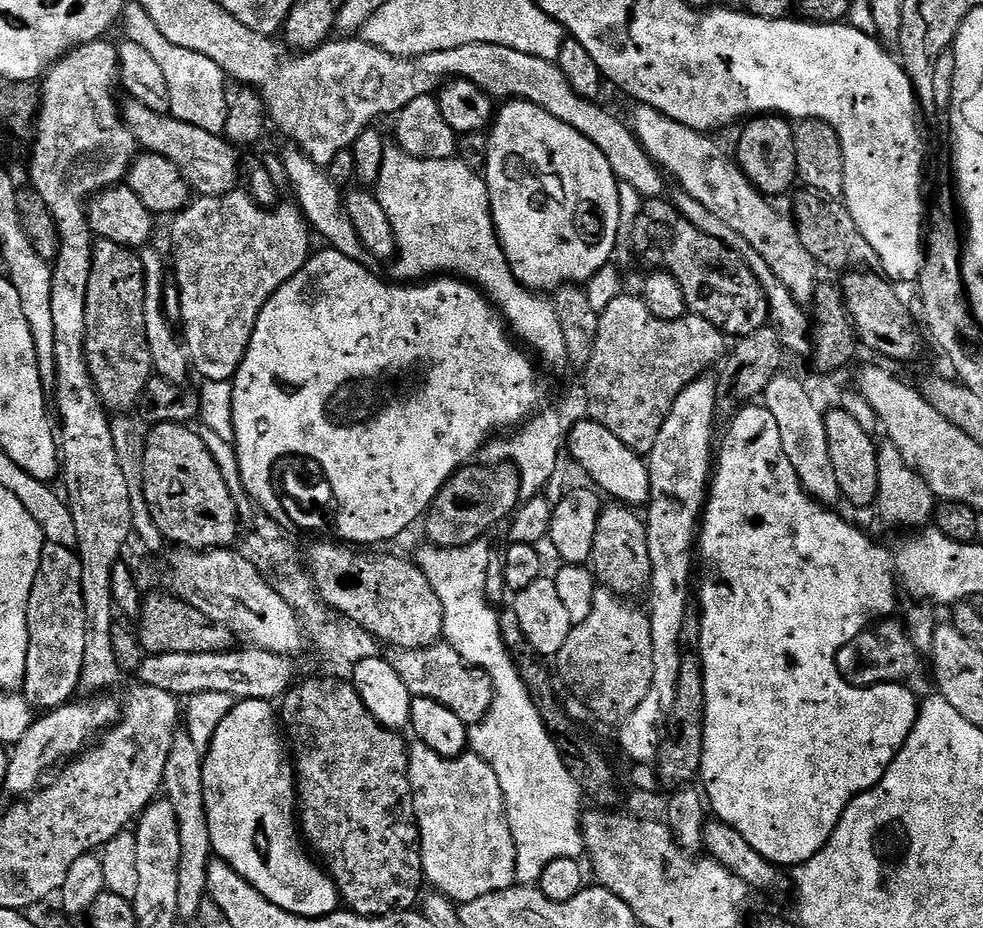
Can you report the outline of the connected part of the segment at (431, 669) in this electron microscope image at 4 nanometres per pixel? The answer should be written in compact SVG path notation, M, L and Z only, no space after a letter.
M447 642L431 644L428 648L402 648L395 655L390 660L392 666L413 697L430 698L446 706L446 710L454 710L454 714L469 726L480 724L492 709L494 693L488 673L465 664Z

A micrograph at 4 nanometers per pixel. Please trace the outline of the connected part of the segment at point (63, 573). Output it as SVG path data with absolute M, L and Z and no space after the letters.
M45 543L38 574L30 590L30 602L26 610L28 623L28 649L26 650L26 674L22 695L33 709L51 710L61 708L77 695L82 678L82 666L86 658L86 606L82 594L82 566L80 557L73 549Z

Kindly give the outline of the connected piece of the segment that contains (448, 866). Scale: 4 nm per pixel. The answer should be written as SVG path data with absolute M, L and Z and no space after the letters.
M416 742L408 749L408 777L414 793L416 824L420 828L425 881L457 906L513 887L516 884L516 847L510 834L502 786L498 786L498 774L494 774L492 767L480 756L440 756L430 750L430 746Z

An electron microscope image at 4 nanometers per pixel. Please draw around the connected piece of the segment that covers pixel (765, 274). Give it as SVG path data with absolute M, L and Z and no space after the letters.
M681 195L679 197L678 207L680 213L687 218L694 226L698 226L698 230L705 232L707 236L718 238L726 247L733 248L736 253L746 261L750 266L750 270L756 275L758 282L766 298L768 299L768 318L770 326L777 332L778 338L781 339L781 344L784 347L785 353L796 356L811 357L812 345L814 343L813 323L810 321L805 307L801 305L788 290L786 286L782 286L782 282L778 282L778 278L770 266L766 266L766 260L746 242L746 238L742 238L730 226L726 226L726 222L722 222L722 218L718 218L710 210L706 210L706 206L702 206L694 198Z

